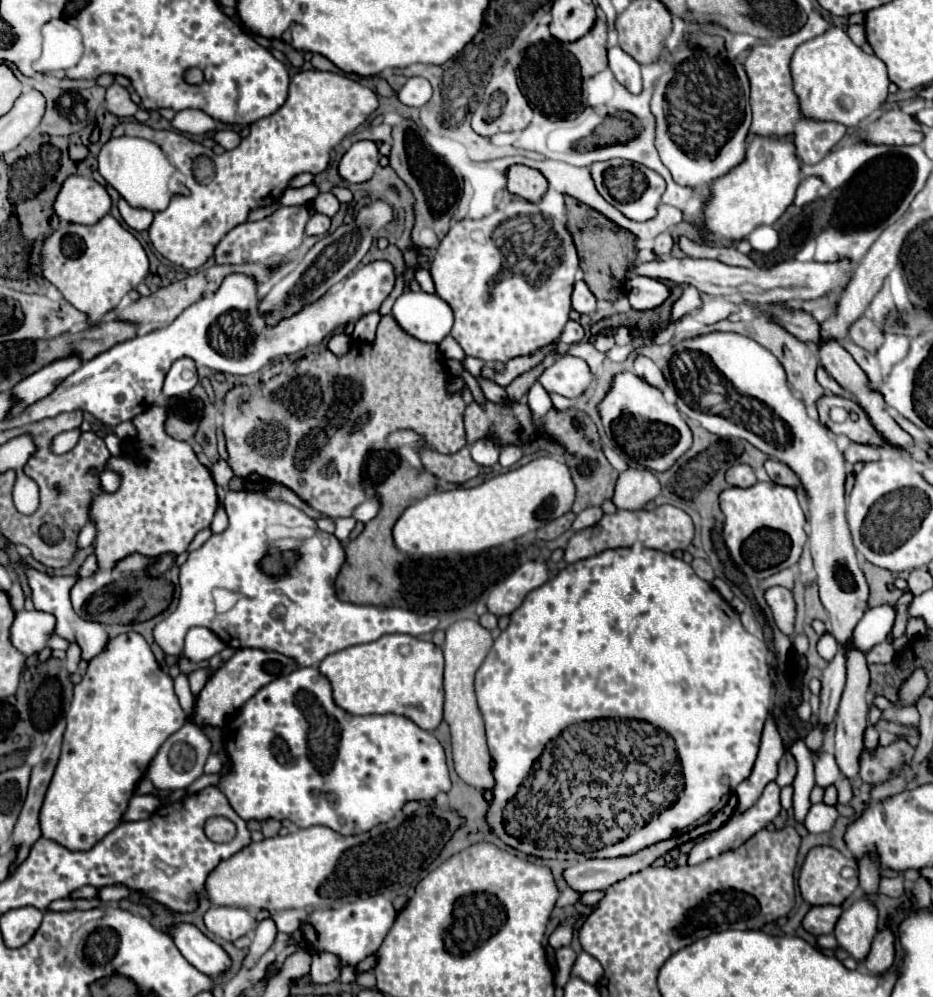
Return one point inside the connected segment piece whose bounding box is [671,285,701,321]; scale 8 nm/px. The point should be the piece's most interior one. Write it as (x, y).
(690, 300)

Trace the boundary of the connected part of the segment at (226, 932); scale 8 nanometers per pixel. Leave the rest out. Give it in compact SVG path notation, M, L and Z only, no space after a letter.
M213 905L205 913L205 925L213 935L225 941L237 941L239 937L255 931L257 919L247 909L241 907Z

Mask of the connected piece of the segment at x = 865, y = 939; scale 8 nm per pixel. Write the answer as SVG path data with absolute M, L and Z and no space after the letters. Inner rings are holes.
M859 897L853 907L843 909L843 915L835 927L835 937L839 945L859 963L867 959L875 933L877 909L865 897Z

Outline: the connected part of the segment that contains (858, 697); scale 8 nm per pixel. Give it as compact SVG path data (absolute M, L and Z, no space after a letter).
M849 651L849 661L847 661L847 685L841 697L841 705L837 711L837 733L835 733L835 759L837 765L841 769L841 773L847 779L853 779L859 773L859 757L863 751L863 733L867 727L867 711L869 711L869 703L867 703L867 687L869 687L869 669L867 669L867 661L861 653L857 651Z

